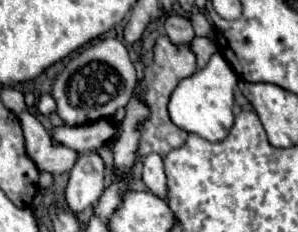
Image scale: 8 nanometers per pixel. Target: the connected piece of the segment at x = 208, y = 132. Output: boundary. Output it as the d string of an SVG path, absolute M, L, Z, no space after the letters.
M217 52L211 56L205 68L197 70L195 74L183 78L171 94L169 100L169 116L175 126L185 132L193 132L209 142L223 140L233 126L233 90L237 84L237 74L233 72L231 64Z

